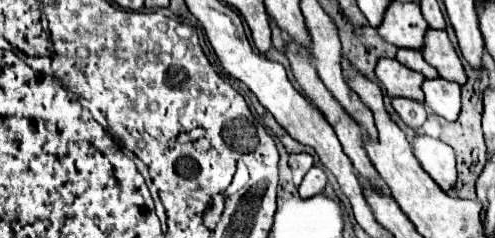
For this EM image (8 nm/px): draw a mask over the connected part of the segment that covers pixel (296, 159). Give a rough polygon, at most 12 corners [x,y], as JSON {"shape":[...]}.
{"shape":[[290,154],[292,180],[298,186],[312,166],[310,154]]}

